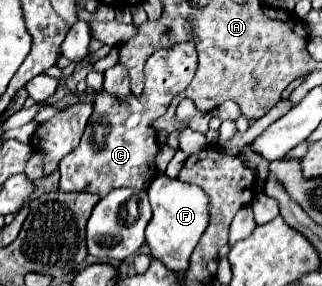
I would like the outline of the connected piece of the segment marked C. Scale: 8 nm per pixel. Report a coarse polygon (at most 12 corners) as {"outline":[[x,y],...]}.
{"outline":[[194,43],[148,59],[140,97],[98,91],[60,191],[148,189],[152,123],[190,85]]}

